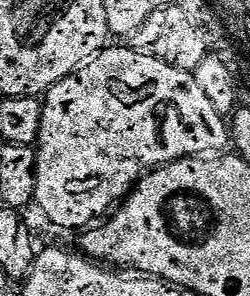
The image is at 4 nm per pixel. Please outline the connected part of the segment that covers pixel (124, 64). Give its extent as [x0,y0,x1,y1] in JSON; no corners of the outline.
[34,46,232,228]

